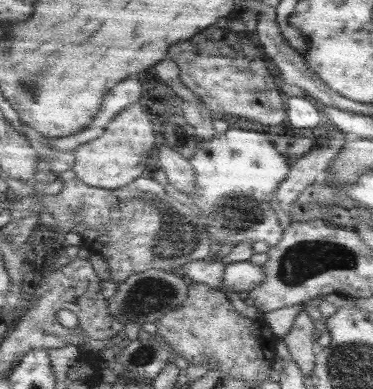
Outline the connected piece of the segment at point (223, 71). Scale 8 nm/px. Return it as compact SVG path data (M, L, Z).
M213 26L191 40L171 46L169 56L181 66L183 84L199 94L211 112L241 116L269 126L287 124L289 110L285 110L285 96L255 36Z

